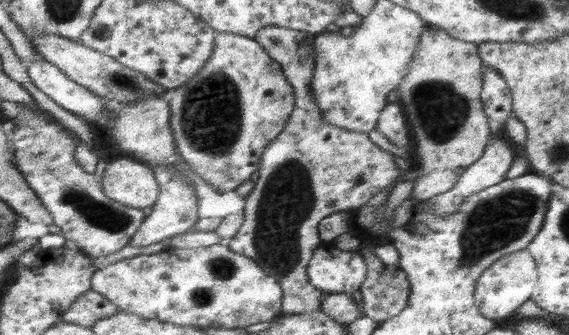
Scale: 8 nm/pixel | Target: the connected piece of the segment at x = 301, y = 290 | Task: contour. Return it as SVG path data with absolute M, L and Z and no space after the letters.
M275 24L258 30L254 36L263 50L280 64L286 81L294 87L294 107L285 128L263 151L257 170L259 178L253 190L244 198L244 221L228 245L231 251L254 260L259 268L279 281L283 291L282 313L285 314L319 311L319 306L326 296L323 290L315 288L308 281L306 269L312 254L322 244L319 239L319 221L335 212L363 207L377 192L395 185L401 172L393 155L375 145L369 139L368 133L329 124L322 117L310 87L315 70L315 37L316 35L305 30L277 27Z

